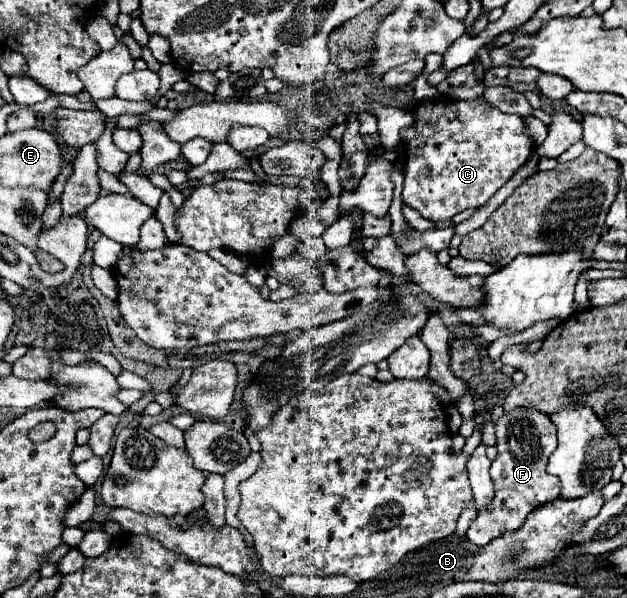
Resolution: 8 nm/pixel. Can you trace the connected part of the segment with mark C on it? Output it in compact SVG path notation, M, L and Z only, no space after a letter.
M443 94L423 98L415 104L415 122L401 130L401 144L405 150L403 202L431 222L451 220L463 210L483 206L531 158L535 150L535 142L521 116L503 114L485 98L451 100Z

